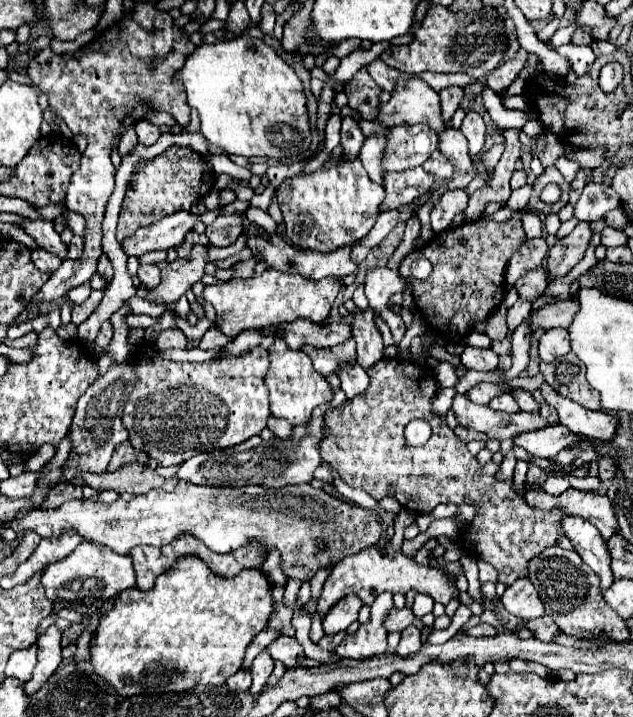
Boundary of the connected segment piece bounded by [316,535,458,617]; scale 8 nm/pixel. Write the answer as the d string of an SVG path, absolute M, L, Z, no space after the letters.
M394 535L390 541L386 541L380 547L364 549L364 551L360 551L356 555L348 555L346 559L336 563L336 567L332 569L330 577L324 583L316 613L320 613L324 617L330 611L330 607L338 599L346 597L348 593L356 593L364 601L364 605L370 605L384 591L408 593L410 589L424 593L424 595L430 595L434 601L442 603L442 605L446 605L450 599L458 599L458 589L456 589L454 581L442 569L434 569L432 565L428 565L428 567L420 565L414 559L402 555L402 551L398 547L398 535Z

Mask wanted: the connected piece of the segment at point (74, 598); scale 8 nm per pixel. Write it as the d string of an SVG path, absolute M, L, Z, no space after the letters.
M84 541L68 557L46 565L42 585L46 589L46 597L52 599L56 607L72 607L80 615L96 615L106 601L114 599L124 589L134 587L136 577L128 555L118 555L108 551L108 547L100 547L100 543Z

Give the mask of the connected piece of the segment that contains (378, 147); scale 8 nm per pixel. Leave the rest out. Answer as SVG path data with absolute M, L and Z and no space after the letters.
M372 135L364 141L364 147L360 151L360 161L370 175L374 183L384 183L384 169L382 169L382 159L384 159L384 147L386 139L382 135Z

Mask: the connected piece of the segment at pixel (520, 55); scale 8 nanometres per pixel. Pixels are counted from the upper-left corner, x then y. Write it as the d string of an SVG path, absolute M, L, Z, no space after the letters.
M520 49L512 59L506 59L496 71L492 71L490 75L486 77L486 87L500 93L504 87L508 87L516 75L524 69L524 65L528 63L528 53L524 49Z

